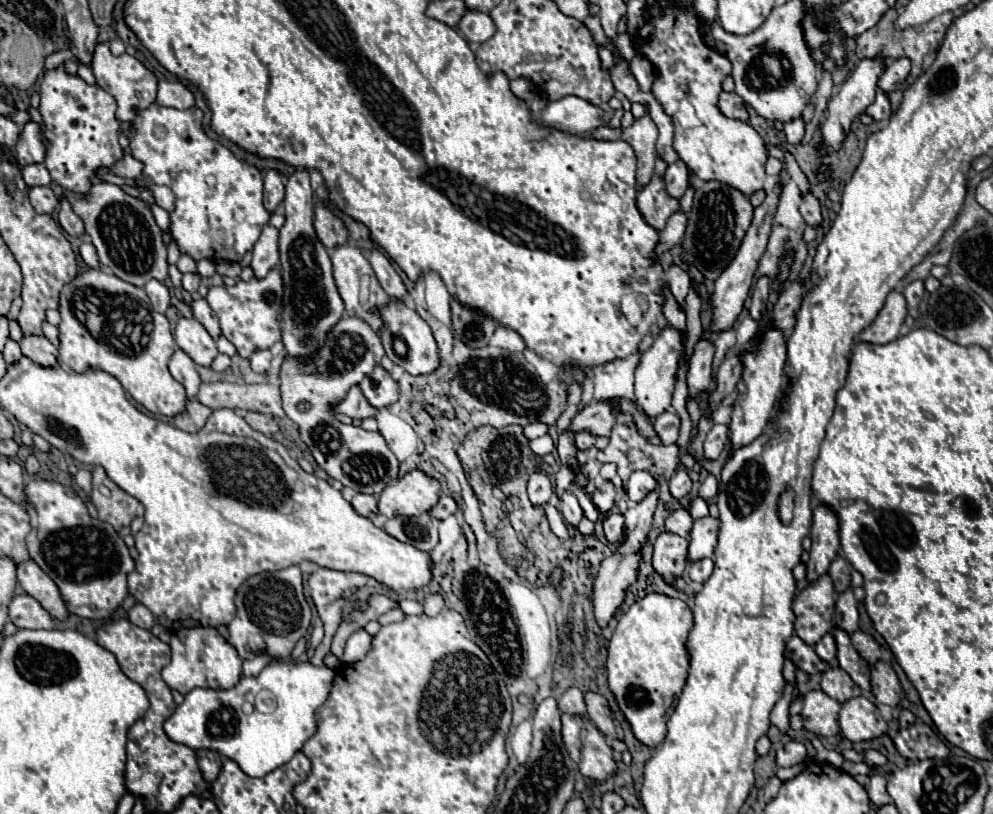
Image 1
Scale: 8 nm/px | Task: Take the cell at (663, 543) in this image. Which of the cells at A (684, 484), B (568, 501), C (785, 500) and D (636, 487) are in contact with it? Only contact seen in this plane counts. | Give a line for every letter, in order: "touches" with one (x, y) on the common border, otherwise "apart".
A: apart
B: apart
C: apart
D: apart

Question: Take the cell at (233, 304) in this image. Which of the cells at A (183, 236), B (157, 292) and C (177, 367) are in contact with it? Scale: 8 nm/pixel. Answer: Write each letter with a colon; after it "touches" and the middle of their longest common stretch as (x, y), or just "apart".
A: apart
B: apart
C: apart

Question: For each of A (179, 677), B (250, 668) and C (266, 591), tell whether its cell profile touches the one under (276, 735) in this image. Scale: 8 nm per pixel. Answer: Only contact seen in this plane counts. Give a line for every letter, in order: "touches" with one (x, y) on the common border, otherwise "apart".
A: touches (214, 688)
B: touches (261, 669)
C: touches (281, 658)

